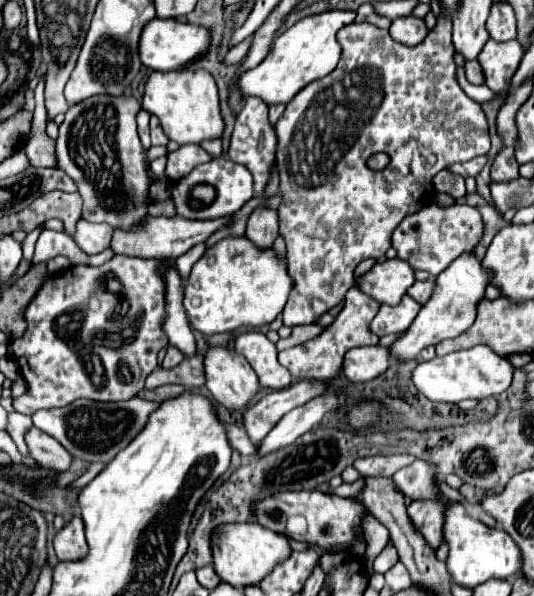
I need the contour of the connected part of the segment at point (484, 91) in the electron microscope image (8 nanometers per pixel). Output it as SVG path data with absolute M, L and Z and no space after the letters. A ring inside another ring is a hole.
M457 68L457 78L459 78L459 84L463 86L463 90L465 90L465 94L469 96L469 98L473 98L475 102L479 102L479 104L485 104L485 102L491 102L491 100L495 100L495 98L507 98L507 94L495 94L493 90L489 90L489 86L473 86L471 82L467 82L467 78L465 78L465 72L463 72L463 68Z

